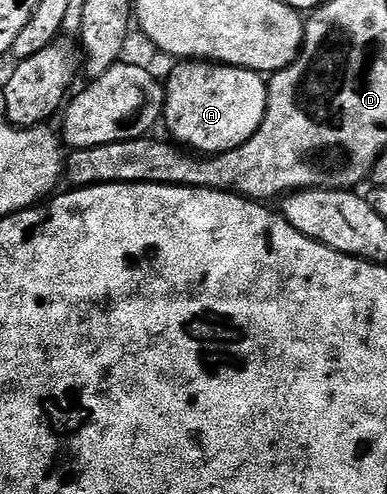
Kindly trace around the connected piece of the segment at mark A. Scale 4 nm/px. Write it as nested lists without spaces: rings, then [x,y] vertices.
[[[182,61],[175,66],[163,85],[165,88],[163,126],[169,129],[168,137],[174,143],[205,156],[222,154],[247,144],[247,140],[255,136],[259,124],[263,124],[263,116],[269,103],[269,88],[266,79],[257,71],[240,70],[237,66],[223,66],[216,62]]]

